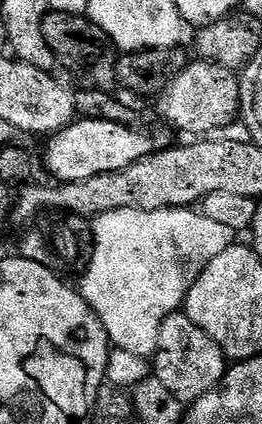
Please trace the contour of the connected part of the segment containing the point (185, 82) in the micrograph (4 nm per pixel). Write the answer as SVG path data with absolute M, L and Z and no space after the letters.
M202 58L196 59L187 68L182 68L168 81L156 99L157 110L172 124L172 129L180 128L183 132L203 132L199 134L211 134L214 128L227 128L231 123L238 121L241 116L240 106L240 77L231 68L223 67L219 63L213 63Z

